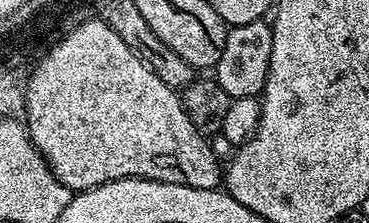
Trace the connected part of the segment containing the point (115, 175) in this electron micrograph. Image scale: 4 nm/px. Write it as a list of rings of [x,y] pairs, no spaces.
[[[88,24],[79,28],[78,32],[70,36],[58,51],[54,52],[46,60],[45,64],[38,69],[37,75],[29,77],[24,84],[26,86],[26,118],[24,117],[25,129],[30,135],[31,142],[38,148],[39,154],[46,160],[47,166],[54,172],[54,176],[64,186],[70,188],[72,193],[87,192],[90,188],[99,188],[113,180],[128,180],[137,178],[139,180],[158,180],[161,184],[187,184],[189,188],[208,190],[217,189],[224,180],[224,168],[220,158],[212,154],[212,146],[209,139],[188,118],[188,114],[182,105],[181,95],[175,89],[169,88],[152,70],[142,61],[136,53],[128,50],[124,38],[120,34],[109,32],[101,24]]]

